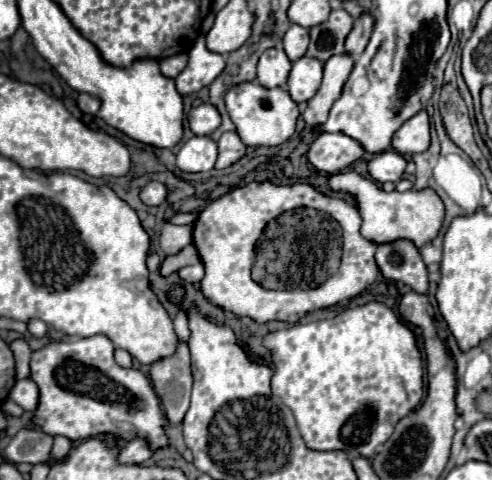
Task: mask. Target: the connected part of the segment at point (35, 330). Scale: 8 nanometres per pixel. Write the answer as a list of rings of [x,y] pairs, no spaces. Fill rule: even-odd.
[[[30,319],[27,323],[27,329],[30,334],[36,338],[42,338],[47,333],[47,324],[38,319]]]

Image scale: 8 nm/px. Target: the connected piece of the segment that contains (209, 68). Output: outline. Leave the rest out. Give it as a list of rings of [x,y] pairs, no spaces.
[[[202,35],[194,41],[188,55],[190,55],[188,65],[176,77],[176,89],[182,95],[190,95],[190,93],[200,91],[202,87],[208,87],[222,73],[226,65],[226,59],[222,55],[206,49]]]

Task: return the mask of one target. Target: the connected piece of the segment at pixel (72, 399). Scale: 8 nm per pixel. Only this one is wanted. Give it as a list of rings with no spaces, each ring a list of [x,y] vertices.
[[[94,335],[76,341],[52,341],[42,349],[32,353],[30,359],[30,379],[38,385],[40,399],[32,417],[32,425],[40,427],[44,433],[56,437],[64,435],[74,443],[86,441],[90,437],[110,437],[114,441],[134,441],[144,439],[152,451],[170,445],[166,435],[166,415],[162,403],[152,387],[152,381],[138,369],[124,369],[114,361],[114,345],[104,335]]]

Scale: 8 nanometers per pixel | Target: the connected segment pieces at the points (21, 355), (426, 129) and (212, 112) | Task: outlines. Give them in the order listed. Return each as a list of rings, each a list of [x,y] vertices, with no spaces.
[[[14,339],[10,343],[10,349],[16,357],[16,379],[28,377],[28,343],[24,339]]]
[[[422,109],[412,119],[408,119],[392,137],[392,147],[400,155],[414,155],[426,151],[430,145],[430,121],[428,113]]]
[[[210,103],[194,107],[186,119],[194,135],[212,135],[220,127],[220,113]]]

